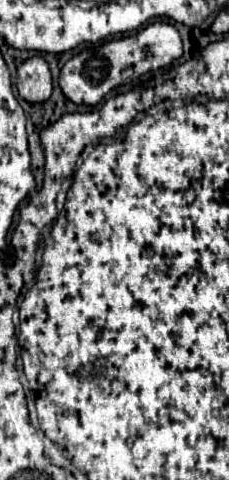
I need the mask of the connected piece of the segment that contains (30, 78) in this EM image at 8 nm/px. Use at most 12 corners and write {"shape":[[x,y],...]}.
{"shape":[[35,55],[17,69],[17,91],[29,103],[51,97],[51,71]]}

